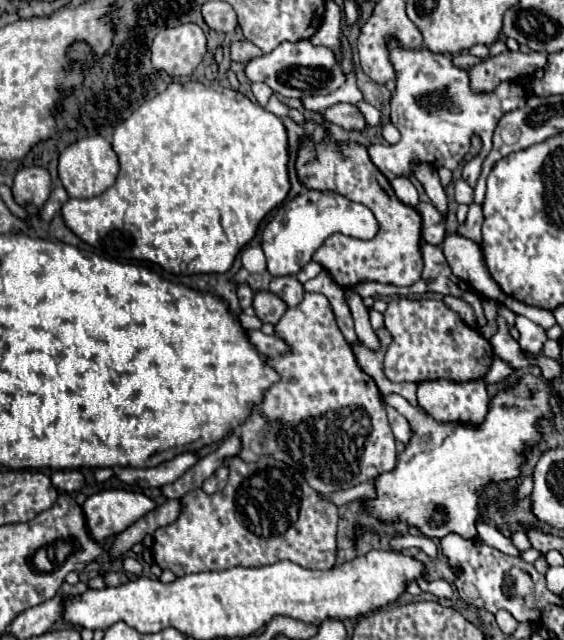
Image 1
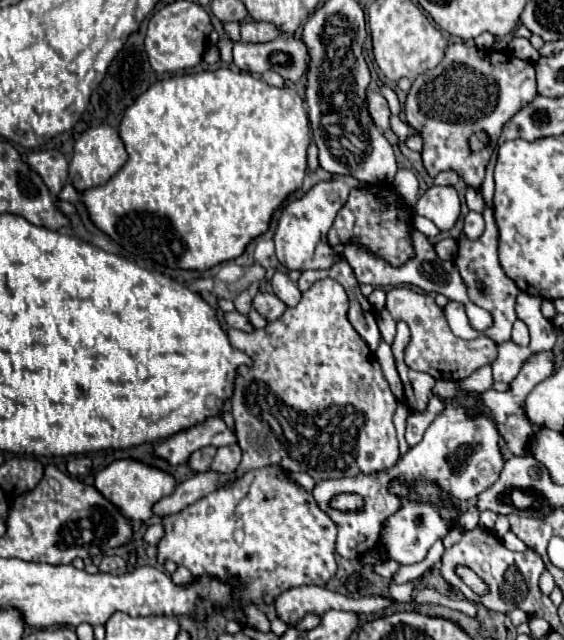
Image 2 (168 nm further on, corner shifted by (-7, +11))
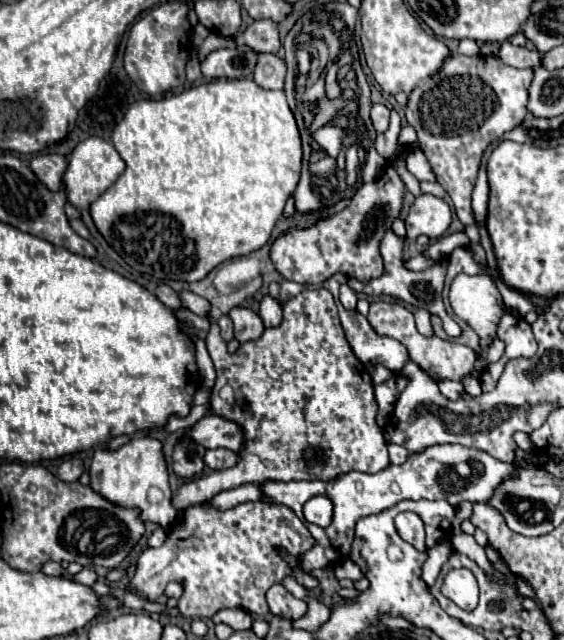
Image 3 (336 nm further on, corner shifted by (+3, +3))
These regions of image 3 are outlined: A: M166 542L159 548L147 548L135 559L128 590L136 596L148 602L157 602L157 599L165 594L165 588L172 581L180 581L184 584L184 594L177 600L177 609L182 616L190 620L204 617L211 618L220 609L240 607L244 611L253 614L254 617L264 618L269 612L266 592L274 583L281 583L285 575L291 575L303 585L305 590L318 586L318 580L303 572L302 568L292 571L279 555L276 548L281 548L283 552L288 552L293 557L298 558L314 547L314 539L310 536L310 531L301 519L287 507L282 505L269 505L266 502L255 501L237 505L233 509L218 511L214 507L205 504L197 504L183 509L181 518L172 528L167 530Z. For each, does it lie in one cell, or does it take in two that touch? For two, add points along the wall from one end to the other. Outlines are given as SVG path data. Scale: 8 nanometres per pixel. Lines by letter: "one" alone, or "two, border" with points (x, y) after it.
A: one

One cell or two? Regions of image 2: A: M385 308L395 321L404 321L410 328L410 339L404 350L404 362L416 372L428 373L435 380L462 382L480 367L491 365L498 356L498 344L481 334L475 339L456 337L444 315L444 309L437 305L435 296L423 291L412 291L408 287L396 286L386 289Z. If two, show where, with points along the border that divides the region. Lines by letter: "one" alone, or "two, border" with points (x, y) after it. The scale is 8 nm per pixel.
A: one

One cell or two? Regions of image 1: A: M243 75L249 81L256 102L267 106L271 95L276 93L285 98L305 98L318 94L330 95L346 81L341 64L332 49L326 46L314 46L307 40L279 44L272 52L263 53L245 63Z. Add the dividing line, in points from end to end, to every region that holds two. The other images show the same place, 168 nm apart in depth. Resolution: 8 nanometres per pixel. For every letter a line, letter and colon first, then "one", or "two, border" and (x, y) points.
A: two, border (250, 83), (262, 81), (274, 92)

